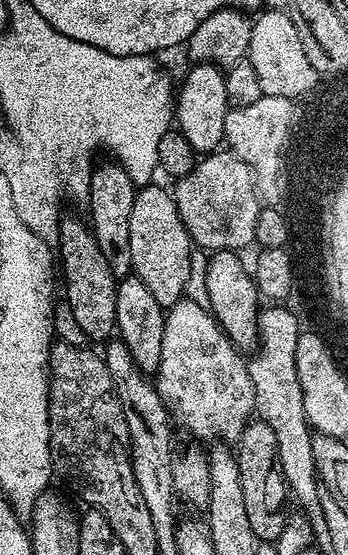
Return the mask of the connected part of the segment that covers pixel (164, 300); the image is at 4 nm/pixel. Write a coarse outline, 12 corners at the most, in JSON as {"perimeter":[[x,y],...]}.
{"perimeter":[[142,186],[129,219],[134,276],[168,309],[193,242],[172,192]]}

